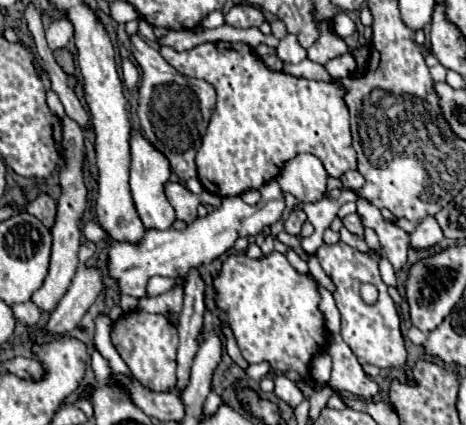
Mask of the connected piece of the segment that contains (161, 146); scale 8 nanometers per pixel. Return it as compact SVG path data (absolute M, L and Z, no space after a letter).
M140 18L126 22L126 34L130 36L130 42L132 42L130 50L142 68L142 82L138 88L140 130L144 138L168 158L170 168L180 178L180 182L186 182L196 176L194 158L206 134L210 114L216 106L216 90L212 84L198 78L184 76L176 68L172 68L160 56L160 52L150 48L144 42L144 38L138 34L138 22Z

